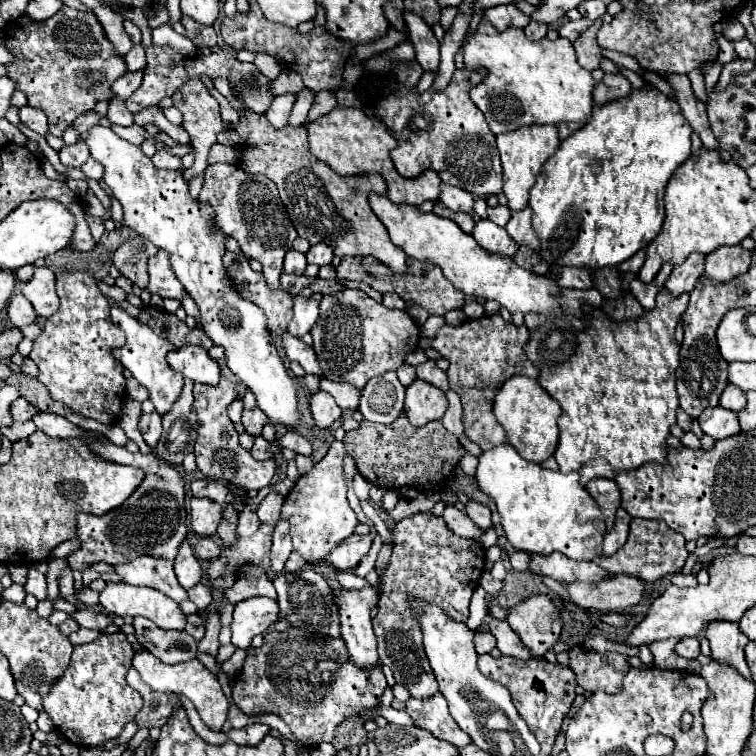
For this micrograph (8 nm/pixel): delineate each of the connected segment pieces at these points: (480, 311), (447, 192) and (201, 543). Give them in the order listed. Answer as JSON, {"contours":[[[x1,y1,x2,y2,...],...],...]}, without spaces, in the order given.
{"contours":[[[477,301,467,302,462,308,467,319,479,319,484,315,484,307]],[[442,183,442,195,438,197,438,201,452,211,464,211,464,213,472,213,474,205,474,197,470,193,464,193,462,189,450,187,446,183]],[[200,537,194,549,196,549,196,555,204,561,210,561,220,553,220,545,212,537]]]}

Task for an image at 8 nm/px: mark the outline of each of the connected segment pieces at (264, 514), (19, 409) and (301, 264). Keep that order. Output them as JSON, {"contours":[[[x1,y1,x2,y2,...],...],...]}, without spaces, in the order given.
{"contours":[[[270,491,260,507,258,507,258,517,262,523,268,523,268,525,276,525,276,521,280,519,280,509,282,509,282,503,284,503,284,497,276,491]],[[18,397,18,399,12,403,12,417,14,417,14,421,28,421,28,419,32,419,36,413,38,413,38,409,32,407,24,397]],[[290,249,284,257,284,273,302,275,304,269,306,269,306,257,302,253,298,253,296,249]]]}

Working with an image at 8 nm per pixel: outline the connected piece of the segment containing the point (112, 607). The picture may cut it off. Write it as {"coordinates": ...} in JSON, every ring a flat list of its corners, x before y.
{"coordinates":[[106,583,104,591,100,593,100,605,112,615,142,615,162,629,186,627,186,615,180,611,178,603,150,587,134,587,130,583]]}

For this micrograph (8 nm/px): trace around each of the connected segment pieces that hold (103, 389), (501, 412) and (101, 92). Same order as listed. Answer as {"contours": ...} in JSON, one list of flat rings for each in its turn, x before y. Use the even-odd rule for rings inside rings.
{"contours":[[[64,271,56,277,56,289,60,297,60,309,46,319,42,333,34,341,34,349,30,353,30,359,38,365,40,375,38,381,50,391,50,397,54,401,66,403,72,411,96,419,108,427,112,427,118,417,124,403,124,389,126,379,122,375,122,367,112,355,114,347,122,347,126,343,124,333,110,321,110,305,108,299,98,291,94,277,90,277,86,271]],[[522,375,510,377,504,381,500,391,496,393,494,399,494,415,498,423,506,431,506,441,528,461,532,463,542,463,548,457,554,455,556,445,558,445,558,417,562,409,560,405,540,387,536,379,528,379]],[[62,7,46,21,32,21,22,15,8,21,2,33,6,49,14,55,14,61,6,65,6,75,16,81,16,89,26,93,30,107,46,113,50,133,56,137,98,101,110,101,114,97,112,83,128,71,124,57,114,51,100,21,90,11],[83,79,88,79,88,84,84,85]]]}

